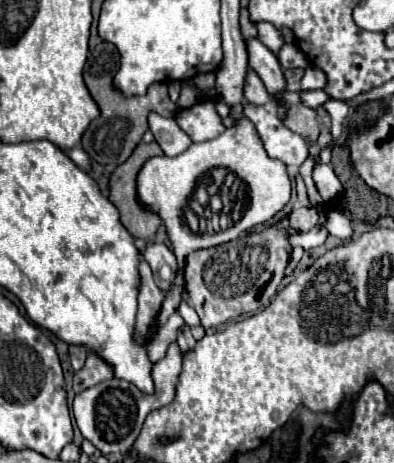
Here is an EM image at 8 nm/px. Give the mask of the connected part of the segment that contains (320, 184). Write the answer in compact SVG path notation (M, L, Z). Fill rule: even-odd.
M315 157L315 165L313 165L313 181L315 187L319 191L319 195L323 197L323 201L331 201L335 197L339 197L343 193L343 185L337 181L335 173L331 173L331 167L317 167L323 165L319 163L319 157Z

